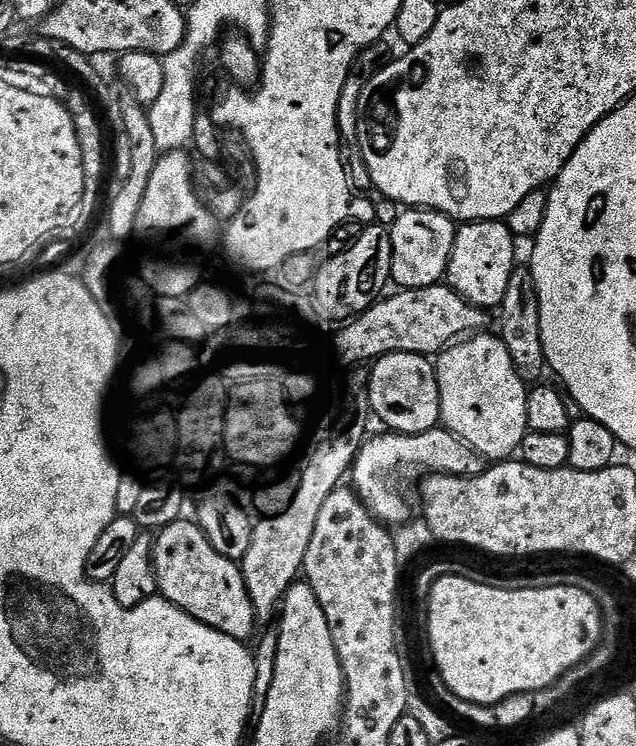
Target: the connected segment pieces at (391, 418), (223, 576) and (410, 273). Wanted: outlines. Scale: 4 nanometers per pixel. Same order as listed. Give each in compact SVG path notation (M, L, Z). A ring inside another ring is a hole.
M391 352L375 361L370 372L373 413L393 432L416 436L441 423L440 377L435 363L427 356L409 352Z
M181 518L169 528L159 529L154 544L154 563L156 586L163 599L169 600L198 622L235 640L248 642L255 634L258 617L246 590L241 565L218 554L218 550L210 546L199 523L192 521L191 524L188 518Z
M408 208L396 220L396 225L391 225L390 231L392 233L392 280L395 283L400 283L401 289L407 290L410 288L429 288L435 284L441 283L448 275L448 263L452 257L452 251L454 250L454 242L456 241L456 234L458 231L458 224L453 217L447 216L445 212L433 212L430 208Z

